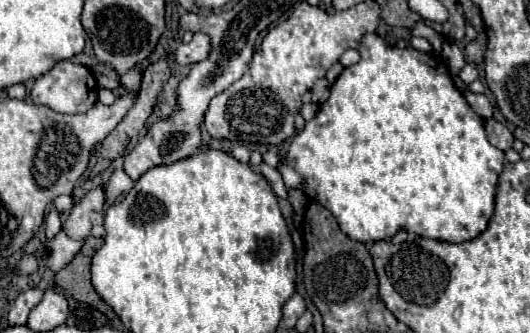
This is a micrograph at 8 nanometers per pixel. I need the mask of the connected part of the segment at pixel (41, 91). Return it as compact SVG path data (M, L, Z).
M59 61L49 73L41 75L33 89L31 89L31 101L35 105L47 105L57 113L87 113L97 103L97 81L81 63L71 61Z

